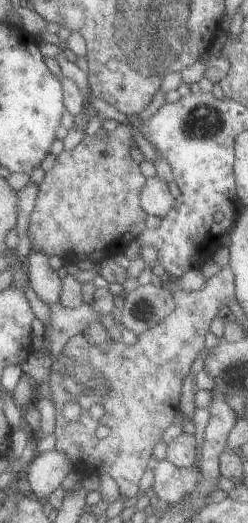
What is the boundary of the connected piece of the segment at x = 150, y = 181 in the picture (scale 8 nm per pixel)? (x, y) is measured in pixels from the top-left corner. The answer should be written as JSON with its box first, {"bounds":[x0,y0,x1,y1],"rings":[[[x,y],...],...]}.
{"bounds":[138,175,174,217],"rings":[[[156,175],[144,179],[145,184],[141,186],[138,195],[139,208],[146,215],[163,217],[174,200],[168,192],[167,183]]]}

